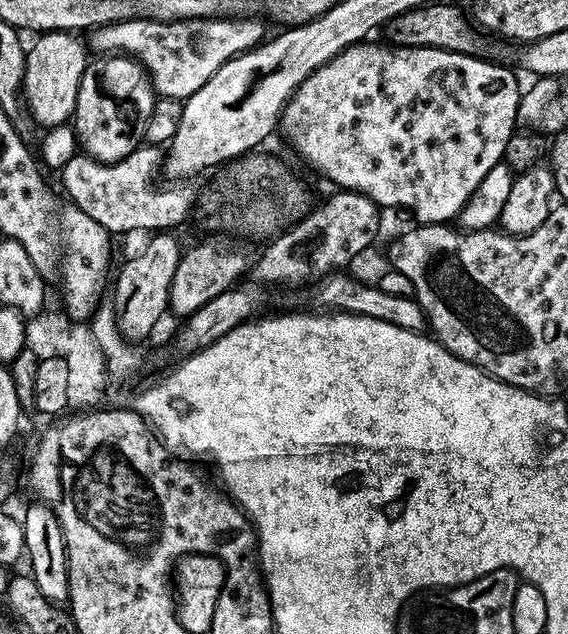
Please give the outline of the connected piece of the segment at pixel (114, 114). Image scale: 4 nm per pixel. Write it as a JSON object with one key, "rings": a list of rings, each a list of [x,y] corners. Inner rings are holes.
{"rings":[[[108,53],[88,60],[81,75],[73,114],[82,152],[100,163],[124,161],[134,149],[144,144],[156,96],[151,76],[139,58],[126,53]]]}

